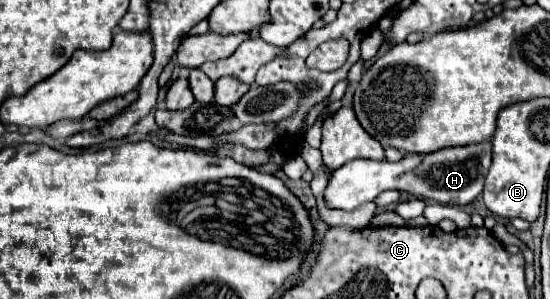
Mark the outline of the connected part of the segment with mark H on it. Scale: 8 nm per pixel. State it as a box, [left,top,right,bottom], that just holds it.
[325,142,491,210]

